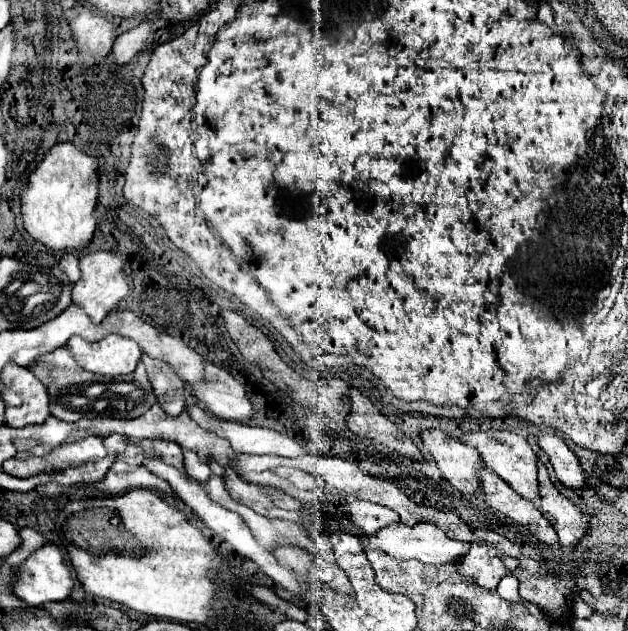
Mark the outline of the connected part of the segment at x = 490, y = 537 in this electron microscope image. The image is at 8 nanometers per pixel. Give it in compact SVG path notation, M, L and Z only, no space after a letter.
M473 529L473 533L477 539L485 541L485 545L475 545L473 541L469 553L463 555L463 559L459 559L457 563L459 573L469 579L475 579L475 583L479 583L483 589L493 591L497 589L501 577L507 575L507 567L501 561L505 553L503 543L507 543L507 539L501 537L499 533L483 529Z

